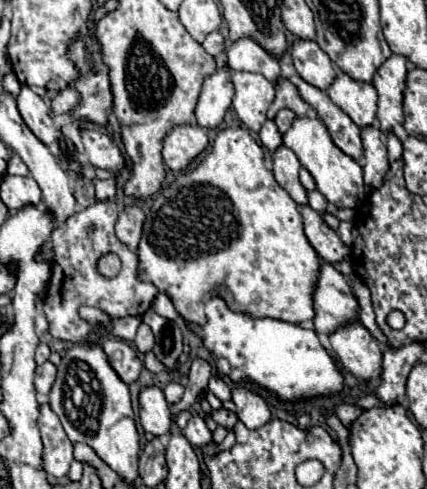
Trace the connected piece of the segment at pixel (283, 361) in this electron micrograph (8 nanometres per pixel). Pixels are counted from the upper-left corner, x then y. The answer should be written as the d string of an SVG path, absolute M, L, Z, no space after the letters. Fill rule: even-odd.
M215 297L205 305L207 313L207 325L203 327L203 343L207 349L213 351L217 371L221 375L229 375L233 381L253 381L271 393L275 393L281 401L293 401L303 397L315 397L315 395L329 395L339 393L343 387L343 377L335 369L333 357L321 347L315 331L301 329L297 325L279 321L279 319L251 319L239 313L233 313L227 309L225 301Z

